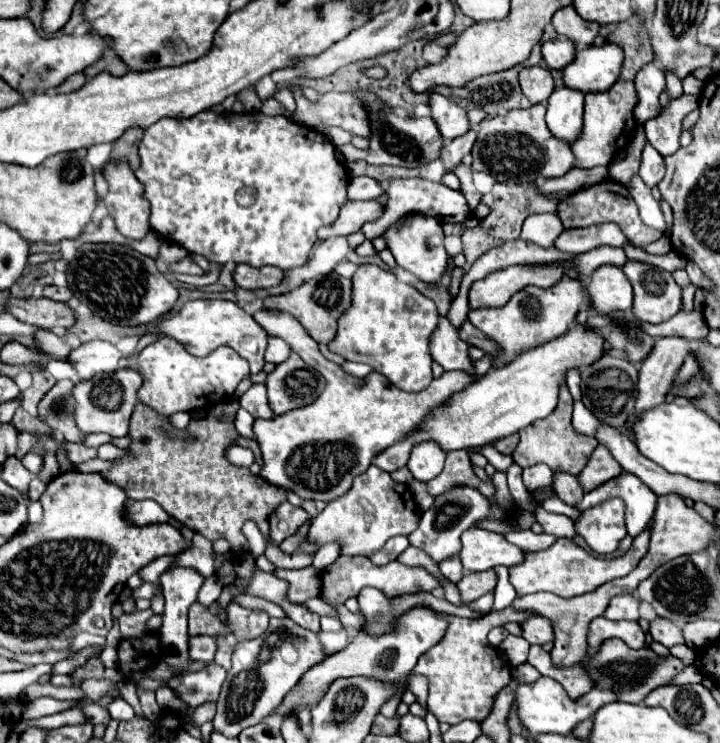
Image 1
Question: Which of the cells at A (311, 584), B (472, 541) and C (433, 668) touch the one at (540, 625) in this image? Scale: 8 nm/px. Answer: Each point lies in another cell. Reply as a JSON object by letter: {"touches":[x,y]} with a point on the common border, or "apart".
{"A":"apart","B":"apart","C":{"touches":[527,618]}}

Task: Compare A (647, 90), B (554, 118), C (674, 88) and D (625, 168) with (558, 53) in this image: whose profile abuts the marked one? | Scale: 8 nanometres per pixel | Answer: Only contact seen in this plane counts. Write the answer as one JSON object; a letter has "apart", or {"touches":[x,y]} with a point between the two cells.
{"A":"apart","B":"apart","C":"apart","D":"apart"}

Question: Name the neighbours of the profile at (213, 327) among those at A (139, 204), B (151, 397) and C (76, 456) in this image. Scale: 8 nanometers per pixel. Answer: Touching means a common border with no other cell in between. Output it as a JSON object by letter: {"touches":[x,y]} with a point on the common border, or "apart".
{"A":"apart","B":{"touches":[211,351]},"C":"apart"}

